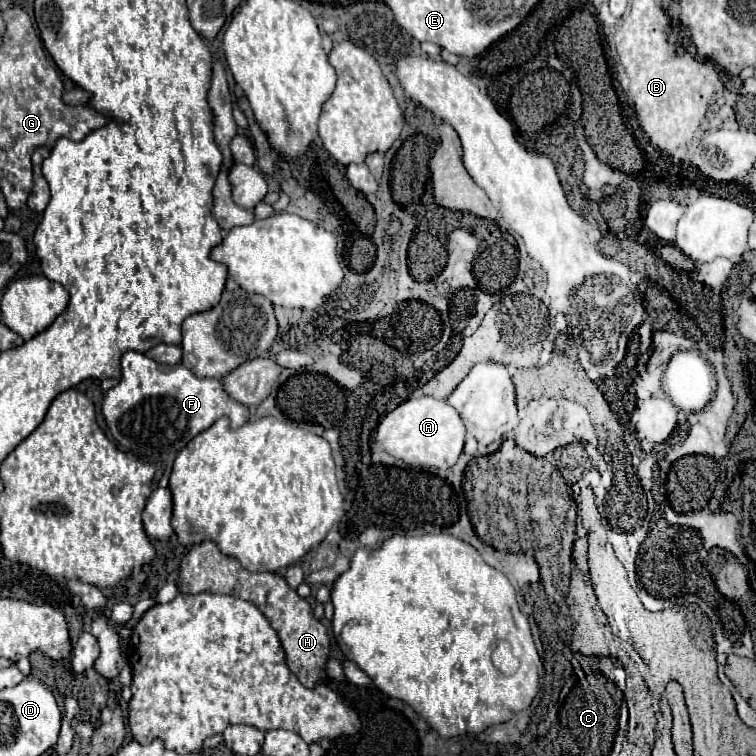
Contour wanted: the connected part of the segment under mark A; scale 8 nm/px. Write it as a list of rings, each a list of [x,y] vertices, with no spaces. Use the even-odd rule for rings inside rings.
[[[413,393],[408,398],[408,401],[400,403],[394,411],[390,411],[390,413],[380,421],[380,425],[378,425],[376,430],[375,439],[371,443],[371,460],[374,464],[400,467],[401,469],[420,470],[438,475],[445,481],[448,481],[448,483],[454,487],[454,491],[458,493],[458,487],[462,489],[465,467],[472,457],[464,454],[462,451],[462,449],[464,449],[464,439],[465,442],[470,439],[477,441],[477,451],[480,451],[480,443],[478,443],[478,440],[474,437],[467,436],[466,427],[464,427],[464,423],[462,423],[462,417],[458,415],[458,411],[454,411],[454,407],[450,407],[450,405],[446,403],[446,399],[434,399],[432,395],[414,397]]]

